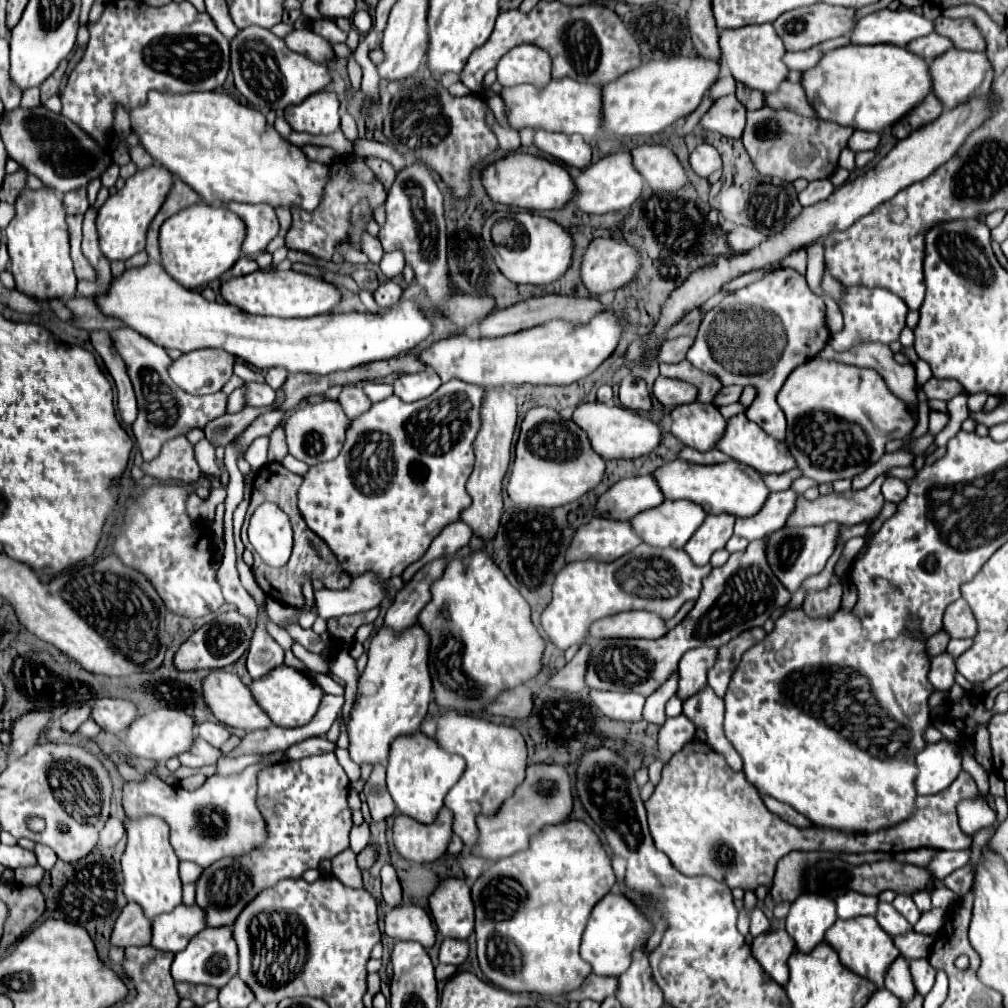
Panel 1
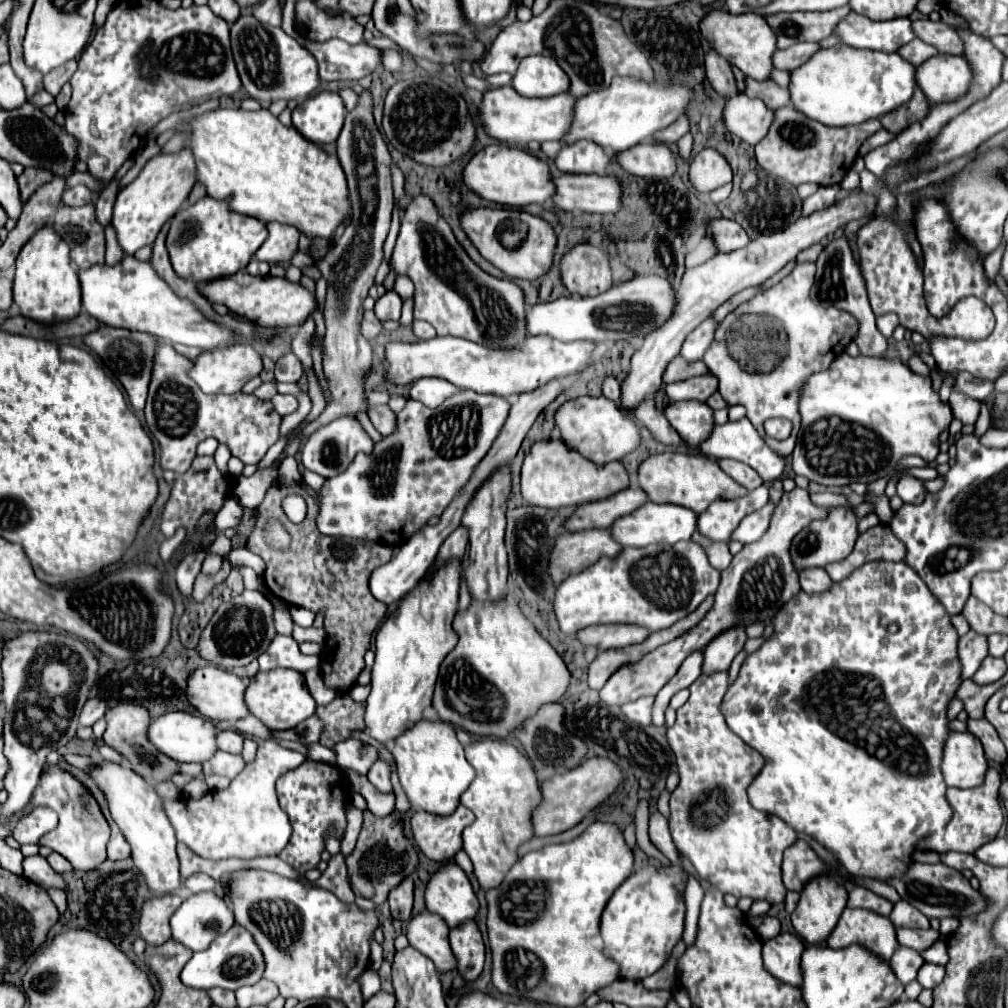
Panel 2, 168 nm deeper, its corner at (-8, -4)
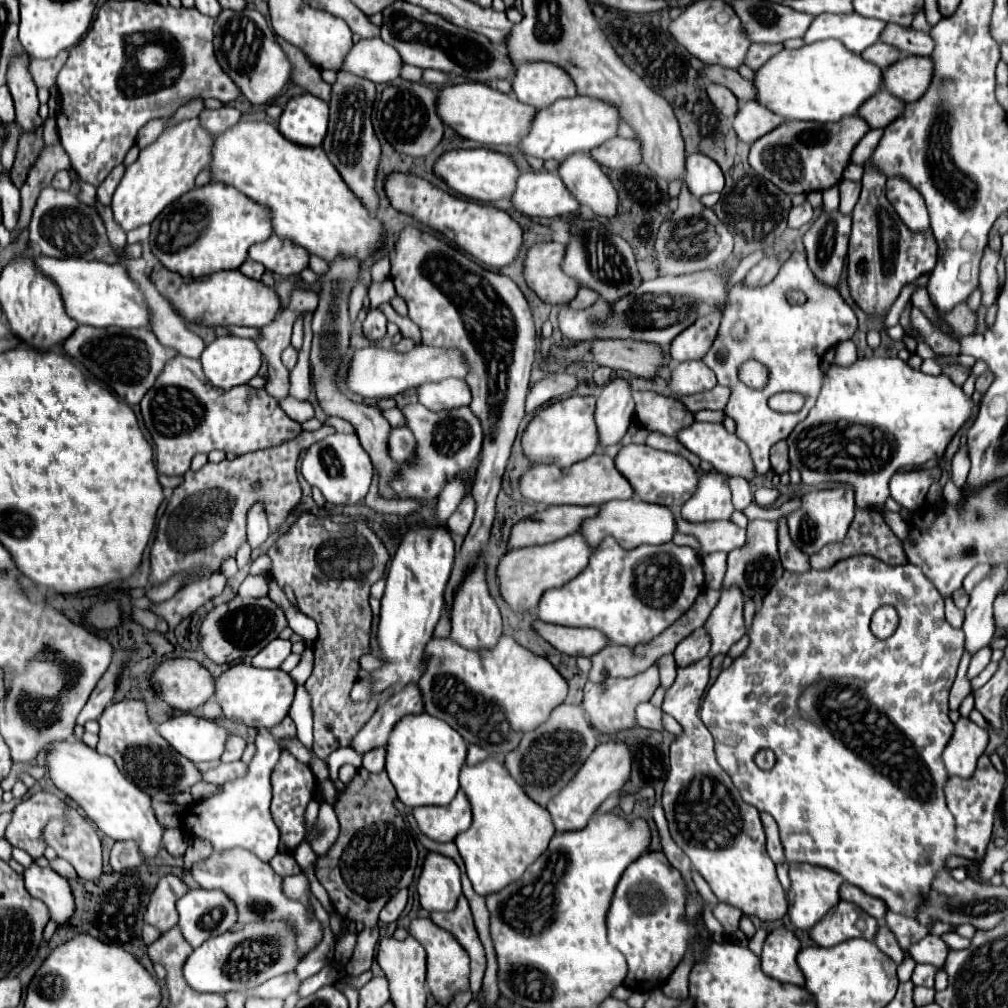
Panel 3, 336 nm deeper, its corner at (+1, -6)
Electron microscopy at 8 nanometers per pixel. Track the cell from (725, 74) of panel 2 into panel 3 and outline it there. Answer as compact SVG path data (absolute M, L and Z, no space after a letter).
M707 84L707 90L709 90L709 96L713 98L713 104L729 118L733 118L739 110L739 100L733 96L731 90L725 90L723 86L713 86L713 84Z

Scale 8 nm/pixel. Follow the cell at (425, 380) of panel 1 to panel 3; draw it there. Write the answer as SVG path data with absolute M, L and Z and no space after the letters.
M445 378L443 382L419 386L419 402L433 412L453 410L471 404L471 390L465 380Z

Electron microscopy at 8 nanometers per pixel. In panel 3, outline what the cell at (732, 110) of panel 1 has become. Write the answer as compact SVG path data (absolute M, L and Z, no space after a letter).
M751 100L739 108L737 116L733 118L733 128L743 142L751 144L751 142L759 140L761 136L765 136L767 132L771 132L773 128L781 126L783 122L785 122L785 118L773 114L765 106Z

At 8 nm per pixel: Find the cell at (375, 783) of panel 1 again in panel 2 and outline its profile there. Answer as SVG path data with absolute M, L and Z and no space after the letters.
M376 760L374 766L368 772L368 780L372 782L372 786L382 792L382 794L390 794L392 792L392 784L390 784L390 766L382 760Z

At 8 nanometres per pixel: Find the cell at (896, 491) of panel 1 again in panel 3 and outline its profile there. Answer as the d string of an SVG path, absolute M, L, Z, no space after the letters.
M939 467L923 468L907 474L895 474L891 478L891 498L907 510L917 510L925 502L931 484L937 482L940 477Z

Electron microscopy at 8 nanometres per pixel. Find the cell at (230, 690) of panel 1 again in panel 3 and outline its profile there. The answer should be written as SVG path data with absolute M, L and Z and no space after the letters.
M189 658L163 660L149 676L149 684L161 700L181 712L193 712L213 698L211 674Z

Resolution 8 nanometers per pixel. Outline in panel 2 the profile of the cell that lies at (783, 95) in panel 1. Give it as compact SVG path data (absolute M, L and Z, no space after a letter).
M746 78L746 94L750 98L760 98L770 110L778 110L778 108L784 108L784 106L792 106L790 90L778 86L774 80L758 82L758 80Z

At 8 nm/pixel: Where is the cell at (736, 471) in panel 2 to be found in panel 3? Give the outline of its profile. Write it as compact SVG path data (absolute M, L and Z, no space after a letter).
M729 478L729 488L733 492L733 506L735 510L743 510L753 502L753 494L749 490L749 484L745 478Z

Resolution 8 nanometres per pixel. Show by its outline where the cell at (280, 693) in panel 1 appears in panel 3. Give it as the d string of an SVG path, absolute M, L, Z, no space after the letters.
M237 664L215 680L215 700L219 702L225 718L251 728L271 730L275 724L279 724L287 716L293 696L295 684L283 670L261 670L255 666Z

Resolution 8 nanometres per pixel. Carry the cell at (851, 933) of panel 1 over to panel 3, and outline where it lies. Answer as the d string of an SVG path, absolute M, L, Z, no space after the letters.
M841 900L829 914L825 914L825 920L817 922L813 930L809 932L811 940L817 942L823 948L841 944L847 938L865 938L873 940L877 932L877 920L859 906Z

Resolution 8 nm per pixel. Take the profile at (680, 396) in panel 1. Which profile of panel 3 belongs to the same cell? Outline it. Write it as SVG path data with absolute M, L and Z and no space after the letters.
M689 360L675 364L671 370L669 390L679 394L697 394L717 386L713 370L703 360Z

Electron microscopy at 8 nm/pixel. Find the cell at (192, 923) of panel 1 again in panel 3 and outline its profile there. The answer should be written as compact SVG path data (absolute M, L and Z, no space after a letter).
M193 888L179 902L179 926L193 948L207 938L223 934L237 922L235 902L223 890Z

